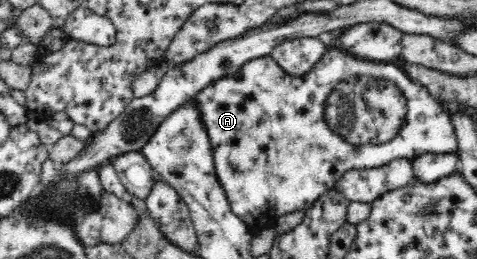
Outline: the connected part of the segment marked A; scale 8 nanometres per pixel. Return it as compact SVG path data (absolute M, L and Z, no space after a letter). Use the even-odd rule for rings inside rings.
M336 45L328 48L324 56L312 67L312 70L308 70L302 76L288 74L271 55L263 56L245 62L234 74L226 75L211 82L194 98L200 103L199 112L201 112L203 126L205 126L213 149L215 173L225 190L230 203L230 210L238 218L241 218L252 232L261 230L266 218L270 216L282 216L282 214L288 214L288 212L294 212L294 210L310 208L312 202L322 196L326 190L334 189L336 181L340 180L340 177L347 170L378 168L378 166L384 166L384 164L399 158L412 160L420 157L422 153L437 155L456 153L458 155L458 141L452 123L450 123L450 114L442 109L438 100L433 99L425 86L412 81L404 73L404 69L387 62L358 58L336 48Z

